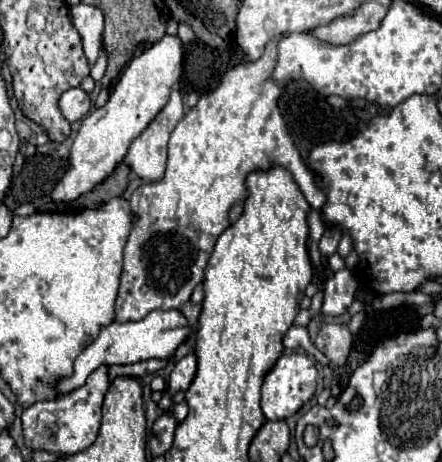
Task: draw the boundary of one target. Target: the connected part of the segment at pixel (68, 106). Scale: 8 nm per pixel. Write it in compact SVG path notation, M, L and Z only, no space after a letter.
M70 88L66 90L62 96L60 96L60 110L62 110L62 116L68 120L68 122L76 122L80 118L84 118L92 106L90 102L90 96L82 90L82 88Z

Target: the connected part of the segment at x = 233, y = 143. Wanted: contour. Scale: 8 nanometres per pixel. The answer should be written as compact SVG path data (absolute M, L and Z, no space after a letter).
M276 40L266 46L266 52L256 62L242 62L230 68L220 86L204 94L194 108L174 128L168 142L168 162L162 180L138 186L130 198L132 212L138 216L124 248L124 272L120 278L120 292L116 300L116 322L142 320L152 310L180 310L188 300L192 290L204 280L204 268L214 250L218 236L230 226L230 208L248 196L246 176L258 170L270 170L272 166L282 166L292 172L294 182L302 190L306 202L320 210L326 202L322 190L316 188L312 174L306 170L292 138L286 132L286 124L278 110L278 96L282 84L270 80L272 68L276 64Z

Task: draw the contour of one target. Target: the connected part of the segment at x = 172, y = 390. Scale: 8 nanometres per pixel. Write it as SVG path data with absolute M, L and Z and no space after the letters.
M188 354L188 358L184 356L182 360L176 362L170 378L168 378L168 388L162 392L162 400L160 400L160 408L170 408L172 406L172 396L178 392L178 390L186 390L192 382L196 374L196 356L194 354Z

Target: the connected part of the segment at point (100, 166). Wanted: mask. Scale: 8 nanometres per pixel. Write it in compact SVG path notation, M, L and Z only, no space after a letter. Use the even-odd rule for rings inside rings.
M164 34L144 54L130 60L116 86L112 88L104 108L90 112L82 120L82 126L70 150L70 170L66 170L66 174L54 188L52 200L76 200L80 194L86 194L96 184L100 184L116 168L116 164L122 162L132 140L138 138L140 132L166 106L172 84L178 82L182 74L182 54L184 48L180 38Z

